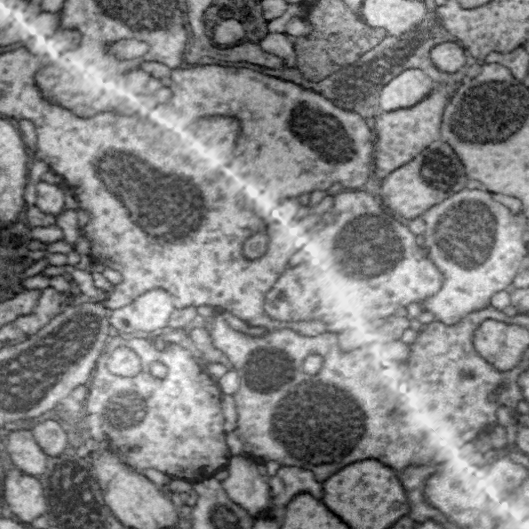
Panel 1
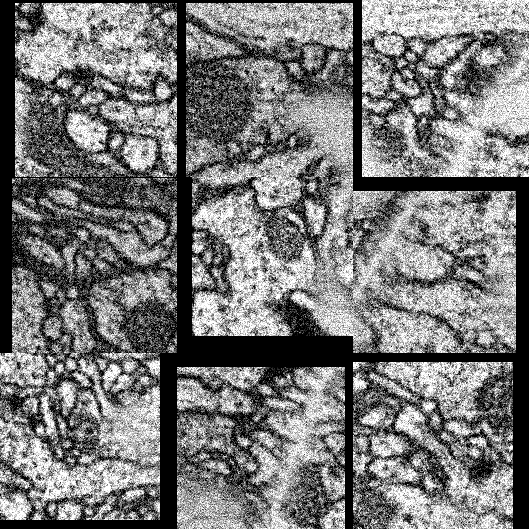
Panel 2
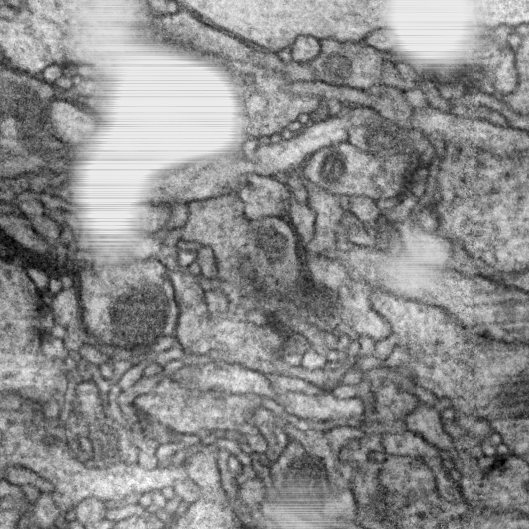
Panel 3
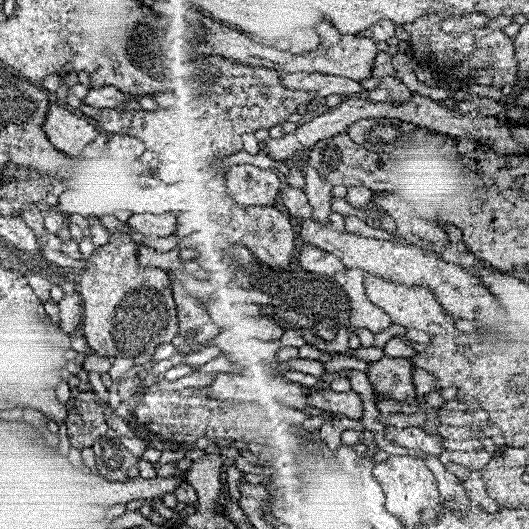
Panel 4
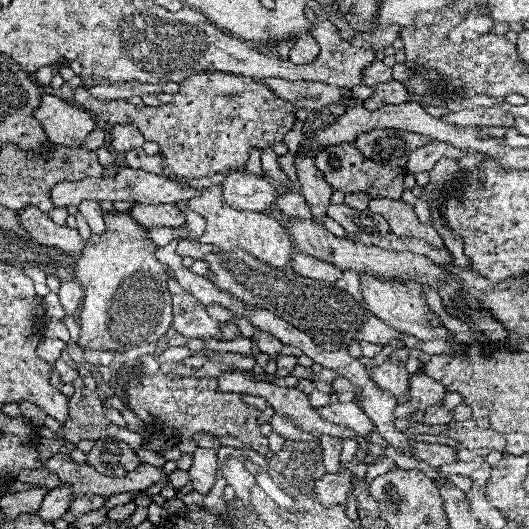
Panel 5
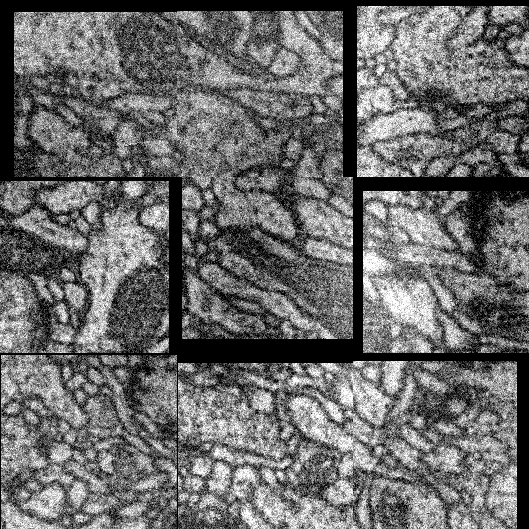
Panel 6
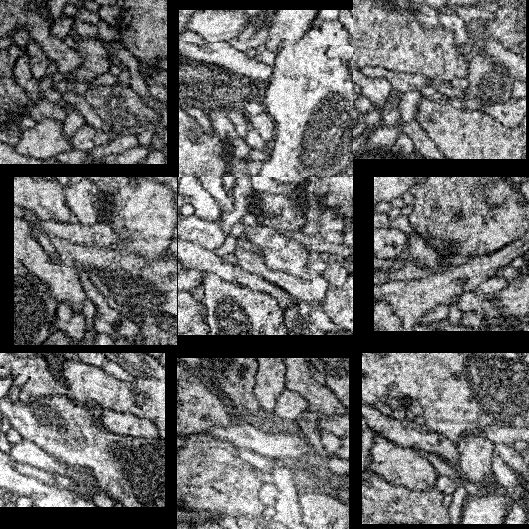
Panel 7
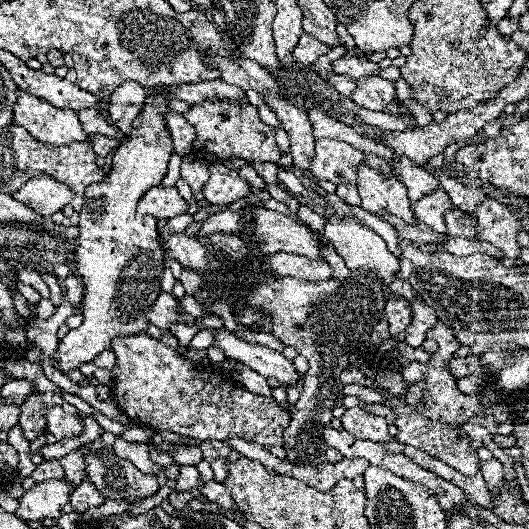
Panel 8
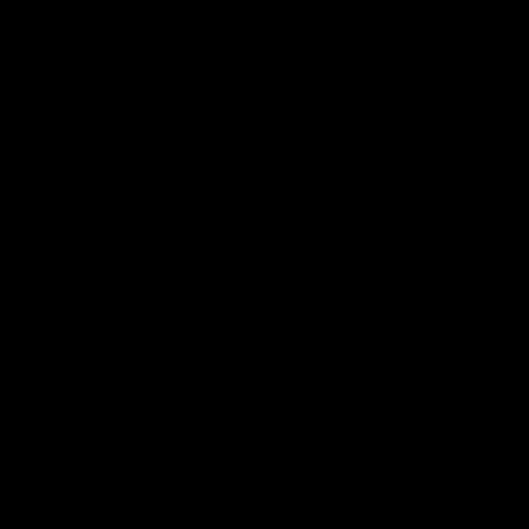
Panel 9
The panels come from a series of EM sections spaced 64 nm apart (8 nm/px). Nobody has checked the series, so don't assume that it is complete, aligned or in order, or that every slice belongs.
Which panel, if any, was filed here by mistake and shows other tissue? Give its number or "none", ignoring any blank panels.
1

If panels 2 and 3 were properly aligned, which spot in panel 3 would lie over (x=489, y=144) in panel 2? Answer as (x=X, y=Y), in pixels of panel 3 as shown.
(x=479, y=152)

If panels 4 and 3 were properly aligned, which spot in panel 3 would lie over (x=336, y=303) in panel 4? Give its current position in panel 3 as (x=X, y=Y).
(x=338, y=312)

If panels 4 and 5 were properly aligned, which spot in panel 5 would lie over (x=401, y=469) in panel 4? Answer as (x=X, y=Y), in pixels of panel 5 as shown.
(x=403, y=478)

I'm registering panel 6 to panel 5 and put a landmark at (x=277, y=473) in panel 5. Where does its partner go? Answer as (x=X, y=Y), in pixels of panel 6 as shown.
(x=291, y=482)

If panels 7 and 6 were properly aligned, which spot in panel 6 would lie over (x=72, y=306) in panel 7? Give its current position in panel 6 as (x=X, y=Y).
(x=420, y=323)

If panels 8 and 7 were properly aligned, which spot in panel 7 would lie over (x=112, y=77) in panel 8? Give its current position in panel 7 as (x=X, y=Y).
(x=460, y=421)

